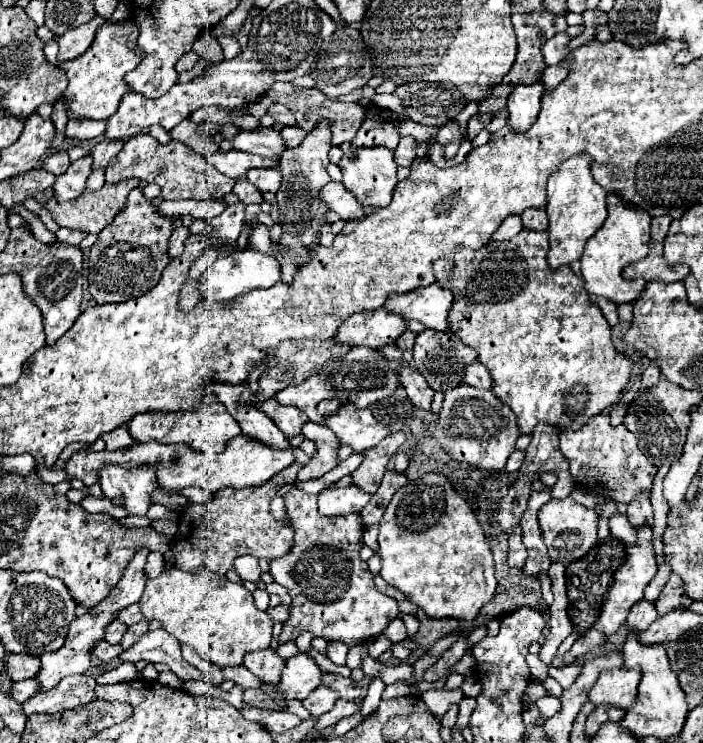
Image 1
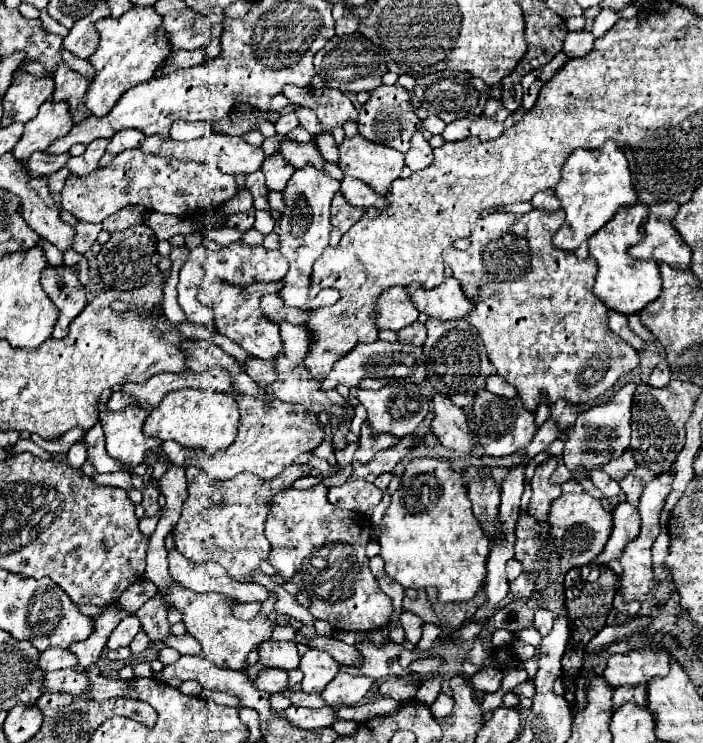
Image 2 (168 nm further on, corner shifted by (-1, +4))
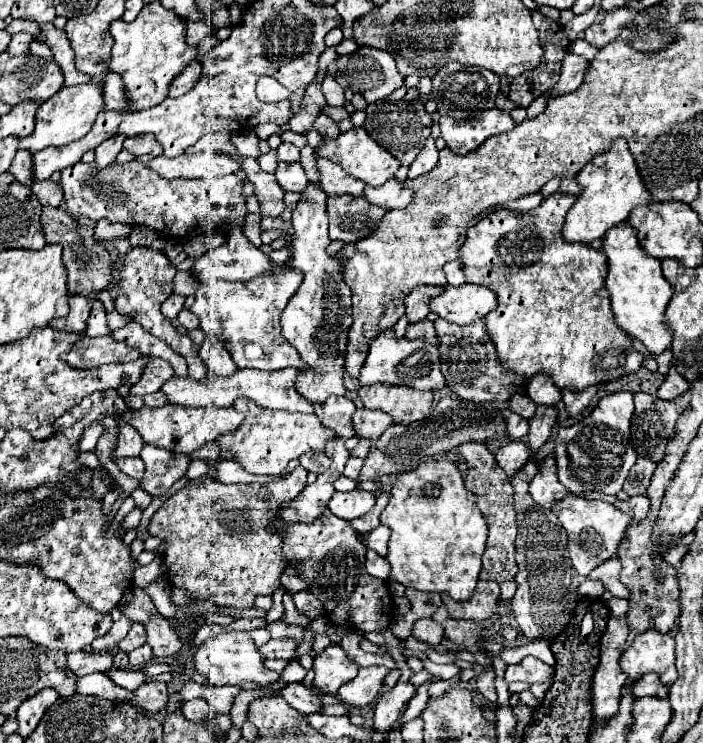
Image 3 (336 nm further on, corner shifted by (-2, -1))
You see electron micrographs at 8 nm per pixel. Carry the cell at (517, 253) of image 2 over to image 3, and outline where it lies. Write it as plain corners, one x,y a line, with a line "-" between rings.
555,192
535,210
521,214
521,218
519,212
511,210
491,212
469,228
459,256
465,264
467,282
487,286
499,298
497,308
485,316
485,326
495,342
499,360
513,372
527,378
533,378
539,372
551,372
549,376
553,376
561,390
585,390
589,386
605,384
621,378
623,374
637,372
643,364
643,358
631,356
633,340
613,318
609,292
605,288
607,256
601,250
593,250
589,244
567,244
563,240
563,220
575,204
575,198
577,196
573,194

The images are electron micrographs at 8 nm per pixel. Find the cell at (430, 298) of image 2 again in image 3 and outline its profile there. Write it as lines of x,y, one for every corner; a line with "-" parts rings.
475,284
447,286
443,296
437,296
431,302
433,312
437,312
447,322
461,326
481,320
495,306
497,306
497,296
489,288

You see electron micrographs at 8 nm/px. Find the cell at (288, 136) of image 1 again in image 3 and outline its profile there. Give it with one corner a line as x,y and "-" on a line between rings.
281,144
277,148
277,160
279,162
297,162
299,160
299,150
293,144

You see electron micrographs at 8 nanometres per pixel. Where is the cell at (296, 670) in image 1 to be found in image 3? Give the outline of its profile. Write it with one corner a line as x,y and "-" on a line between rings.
331,644
321,654
315,656
313,670
315,670
313,686
321,694
337,694
337,690
357,674
359,666
355,666
355,662
339,644

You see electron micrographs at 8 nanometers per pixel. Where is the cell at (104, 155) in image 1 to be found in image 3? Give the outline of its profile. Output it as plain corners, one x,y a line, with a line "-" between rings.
141,134
141,136
131,136
125,140
125,148
129,152
133,152
135,156
143,156
143,154
151,154
151,156
161,156
163,148
157,142
155,136
151,134

